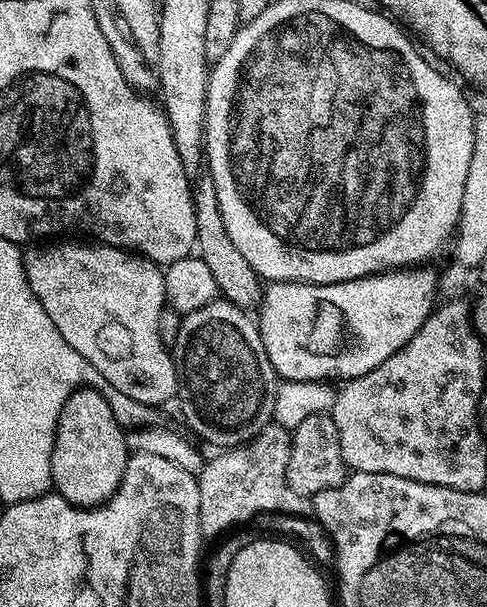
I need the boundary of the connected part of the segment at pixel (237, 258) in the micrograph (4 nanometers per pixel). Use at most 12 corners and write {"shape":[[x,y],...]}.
{"shape":[[212,179],[194,186],[196,246],[219,293],[255,307],[262,279],[234,248]]}

